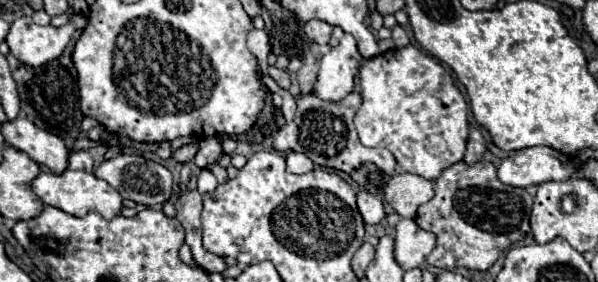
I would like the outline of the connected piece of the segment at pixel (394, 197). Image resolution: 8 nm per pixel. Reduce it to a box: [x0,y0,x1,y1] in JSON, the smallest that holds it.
[384,173,434,219]

